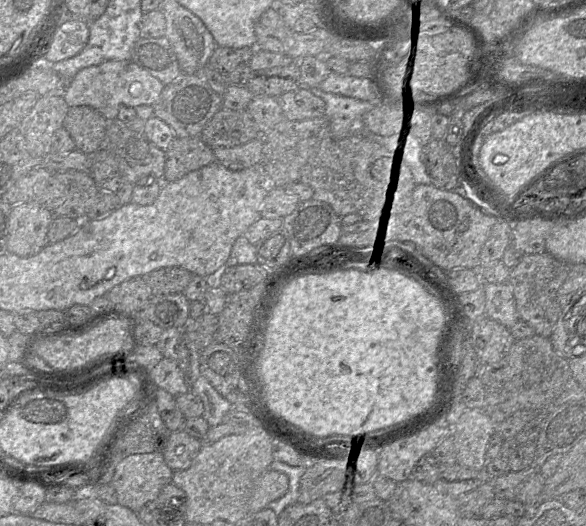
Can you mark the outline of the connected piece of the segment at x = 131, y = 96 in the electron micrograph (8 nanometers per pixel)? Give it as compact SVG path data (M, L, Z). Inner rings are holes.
M109 60L96 66L81 69L67 83L62 96L69 107L89 106L107 120L117 118L121 107L151 105L158 100L164 84L130 60Z

